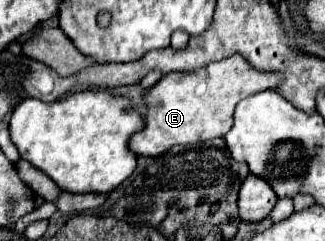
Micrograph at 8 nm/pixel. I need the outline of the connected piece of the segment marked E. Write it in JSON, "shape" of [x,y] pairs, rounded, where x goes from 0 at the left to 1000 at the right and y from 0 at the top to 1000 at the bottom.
{"shape":[[[732,224],[646,257],[591,307],[498,315],[443,390],[443,531],[400,564],[394,614],[425,647],[486,647],[542,598],[609,598],[652,573],[683,573],[714,531],[714,473],[738,415],[855,349],[862,307],[775,290]]]}

